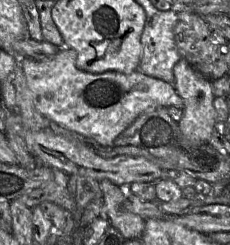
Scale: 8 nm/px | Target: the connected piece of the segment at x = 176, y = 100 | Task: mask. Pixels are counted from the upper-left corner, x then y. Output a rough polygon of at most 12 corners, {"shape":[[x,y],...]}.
{"shape":[[59,47],[20,59],[35,109],[107,146],[183,99],[143,74],[89,73]]}

